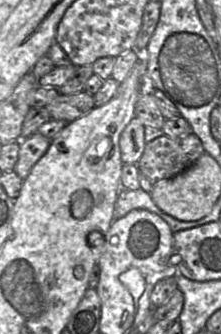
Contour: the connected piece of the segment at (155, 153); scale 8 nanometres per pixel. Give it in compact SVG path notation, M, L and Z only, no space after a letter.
M192 132L170 138L163 134L145 144L137 168L152 183L170 179L189 168L203 153L200 139Z

